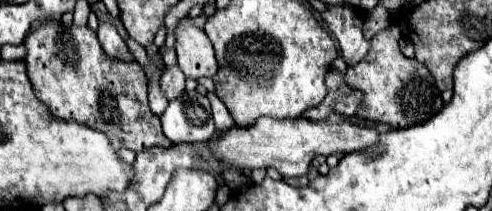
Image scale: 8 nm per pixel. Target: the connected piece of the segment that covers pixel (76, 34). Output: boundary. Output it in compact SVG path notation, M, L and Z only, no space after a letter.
M44 21L24 39L24 47L26 47L24 61L28 67L28 77L34 87L34 93L40 97L40 101L44 101L50 107L52 115L58 115L62 119L74 119L82 125L102 129L110 137L116 149L126 147L138 153L154 145L160 145L160 147L172 145L172 141L162 131L160 117L154 115L148 107L148 81L146 81L142 65L140 63L114 65L114 61L106 57L96 37L96 31L92 31L90 27L86 25L78 27L74 23L70 27L64 27L60 21Z

